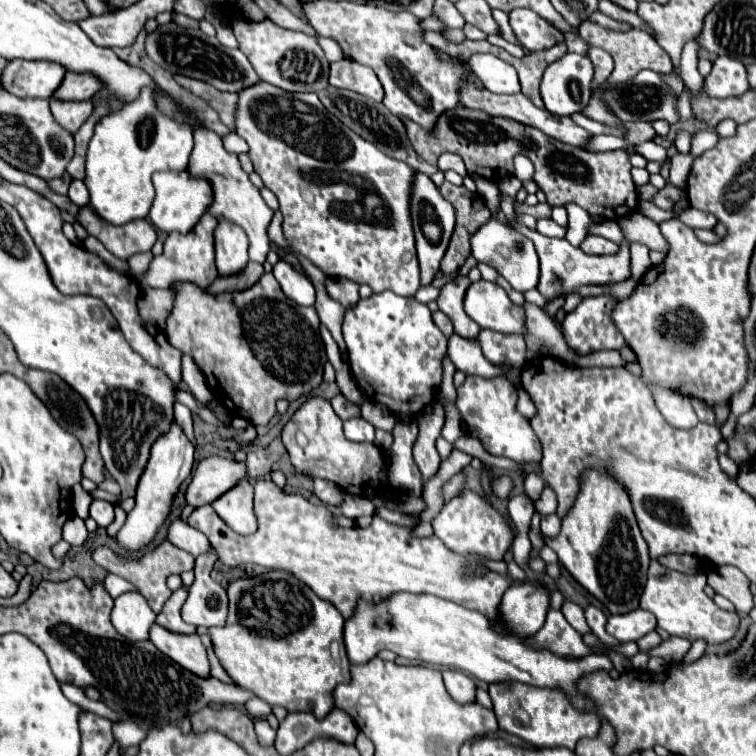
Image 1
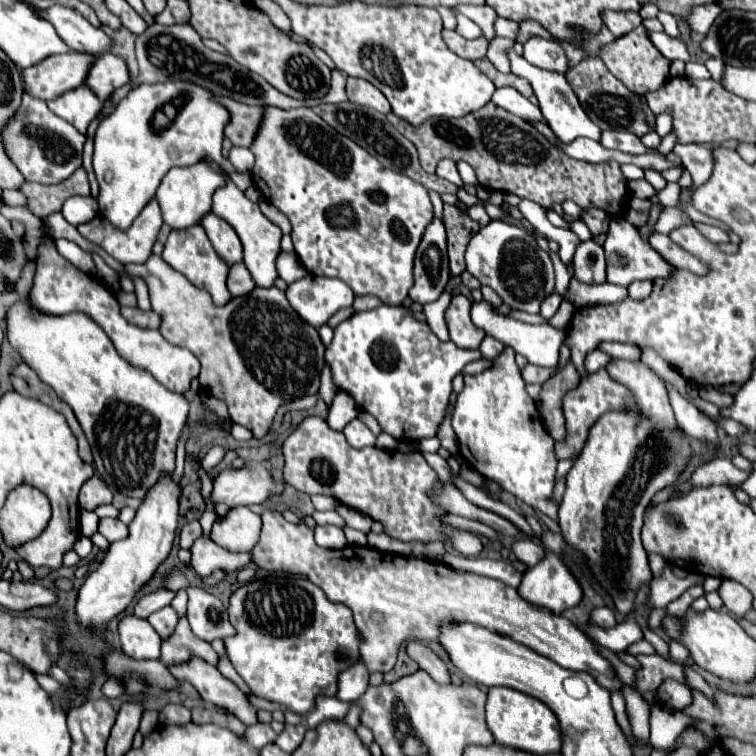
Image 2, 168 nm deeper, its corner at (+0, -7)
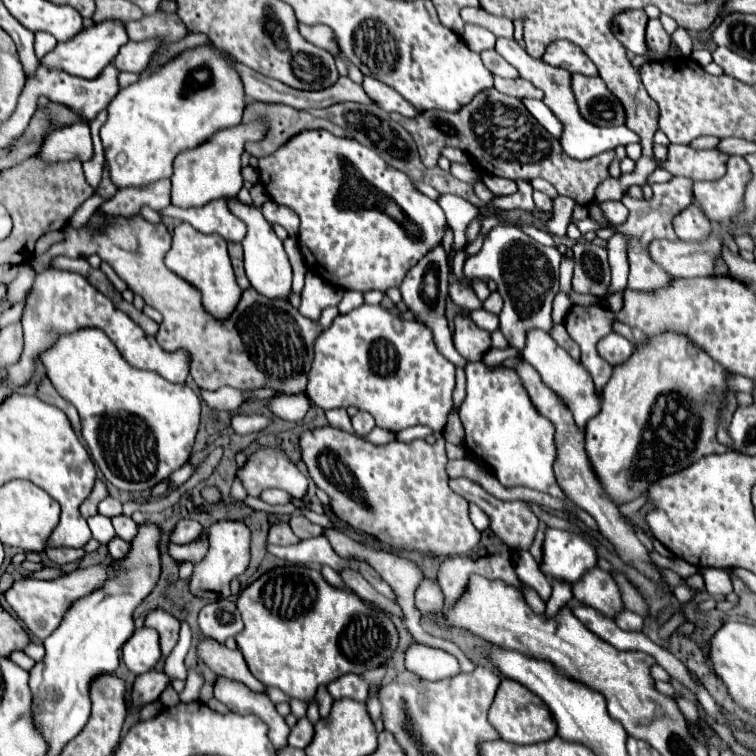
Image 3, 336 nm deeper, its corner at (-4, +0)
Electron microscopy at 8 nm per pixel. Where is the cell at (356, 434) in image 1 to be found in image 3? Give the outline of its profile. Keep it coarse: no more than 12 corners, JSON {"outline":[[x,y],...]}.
{"outline":[[368,412],[352,416],[358,436],[368,436],[376,424]]}

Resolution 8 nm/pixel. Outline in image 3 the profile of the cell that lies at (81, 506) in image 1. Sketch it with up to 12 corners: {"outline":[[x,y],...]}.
{"outline":[[108,516],[88,518],[92,538],[100,544],[116,536]]}

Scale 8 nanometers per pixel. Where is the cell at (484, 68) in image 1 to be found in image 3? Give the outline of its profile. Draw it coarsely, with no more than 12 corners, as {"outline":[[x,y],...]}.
{"outline":[[542,100],[522,104],[552,136],[560,138],[562,124]]}

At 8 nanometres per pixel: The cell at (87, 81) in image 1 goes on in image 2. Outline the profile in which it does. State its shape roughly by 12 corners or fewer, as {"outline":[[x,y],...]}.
{"outline":[[114,53],[94,61],[86,85],[102,101],[126,85],[126,61]]}

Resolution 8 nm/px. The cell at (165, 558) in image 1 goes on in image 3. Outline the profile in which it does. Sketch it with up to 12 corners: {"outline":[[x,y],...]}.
{"outline":[[164,608],[148,614],[144,624],[158,630],[162,654],[178,642],[180,622]]}

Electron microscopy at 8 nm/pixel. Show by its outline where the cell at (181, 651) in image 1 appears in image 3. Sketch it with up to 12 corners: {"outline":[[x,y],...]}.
{"outline":[[218,676],[214,698],[236,714],[256,714],[274,748],[290,728],[266,694]]}

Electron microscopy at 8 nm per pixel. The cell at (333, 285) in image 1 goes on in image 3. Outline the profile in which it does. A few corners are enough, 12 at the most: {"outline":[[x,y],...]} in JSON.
{"outline":[[264,202],[260,210],[268,222],[284,226],[288,236],[298,236],[294,210]]}

